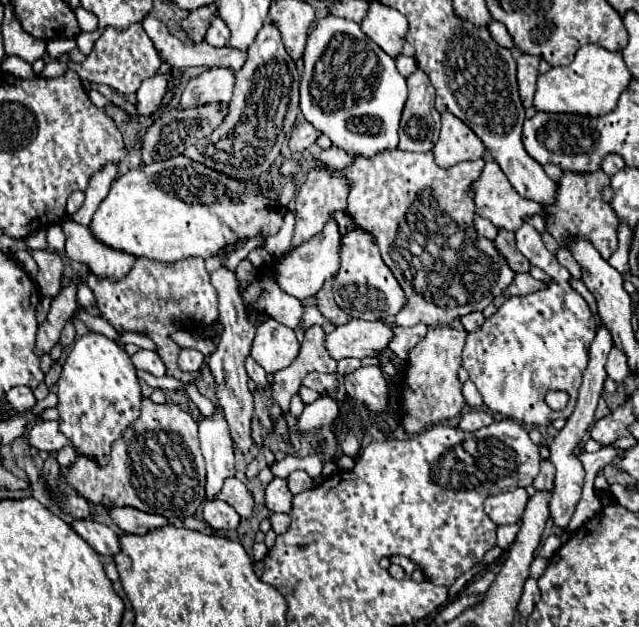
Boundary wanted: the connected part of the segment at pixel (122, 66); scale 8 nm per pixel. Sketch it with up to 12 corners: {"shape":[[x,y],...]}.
{"shape":[[143,27],[105,29],[83,81],[129,95],[161,59]]}

